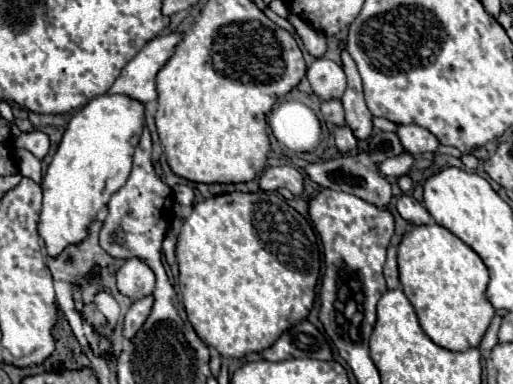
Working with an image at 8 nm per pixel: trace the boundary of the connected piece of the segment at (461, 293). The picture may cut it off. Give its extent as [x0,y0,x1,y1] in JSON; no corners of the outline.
[398,224,496,352]

